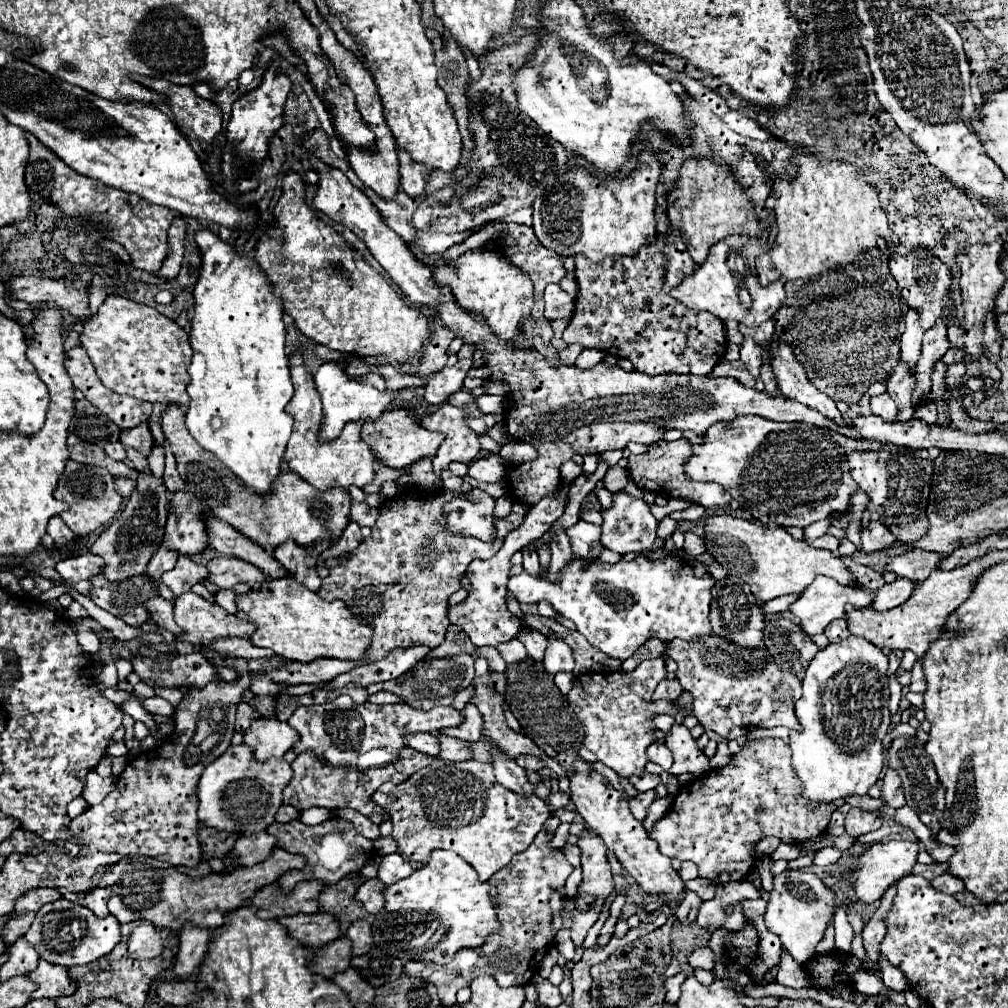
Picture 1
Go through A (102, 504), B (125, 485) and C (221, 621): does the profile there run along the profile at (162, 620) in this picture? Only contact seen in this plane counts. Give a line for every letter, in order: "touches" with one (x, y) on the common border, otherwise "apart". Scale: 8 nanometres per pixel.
A: apart
B: apart
C: touches (175, 621)

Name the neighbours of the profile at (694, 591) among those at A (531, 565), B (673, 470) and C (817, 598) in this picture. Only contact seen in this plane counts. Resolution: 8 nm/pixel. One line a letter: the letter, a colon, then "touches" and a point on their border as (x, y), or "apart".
A: touches (531, 573)
B: apart
C: apart

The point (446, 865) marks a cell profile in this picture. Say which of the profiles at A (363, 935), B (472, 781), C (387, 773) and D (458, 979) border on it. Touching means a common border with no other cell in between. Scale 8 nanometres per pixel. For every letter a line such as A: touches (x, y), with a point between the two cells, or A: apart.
A: touches (372, 932)
B: touches (460, 857)
C: apart
D: touches (469, 948)

